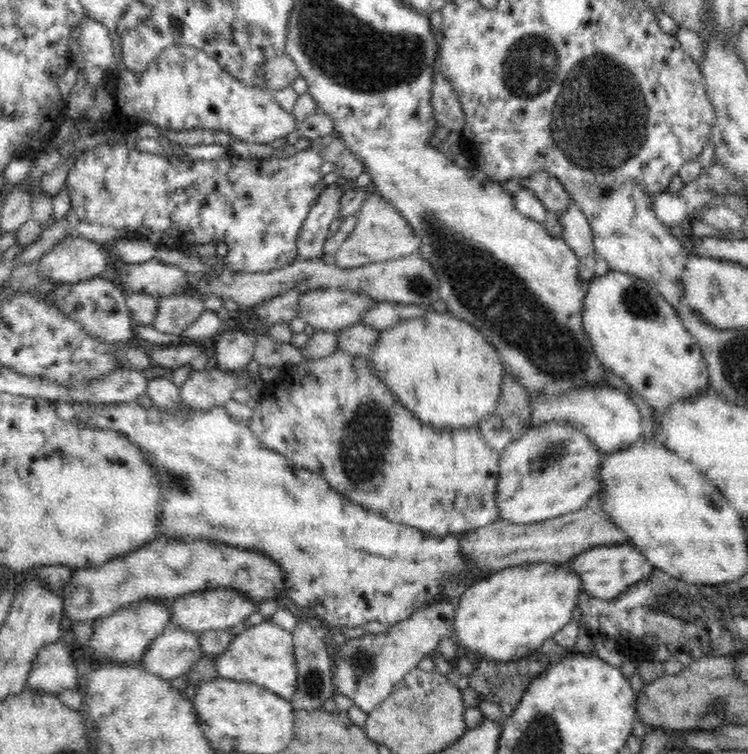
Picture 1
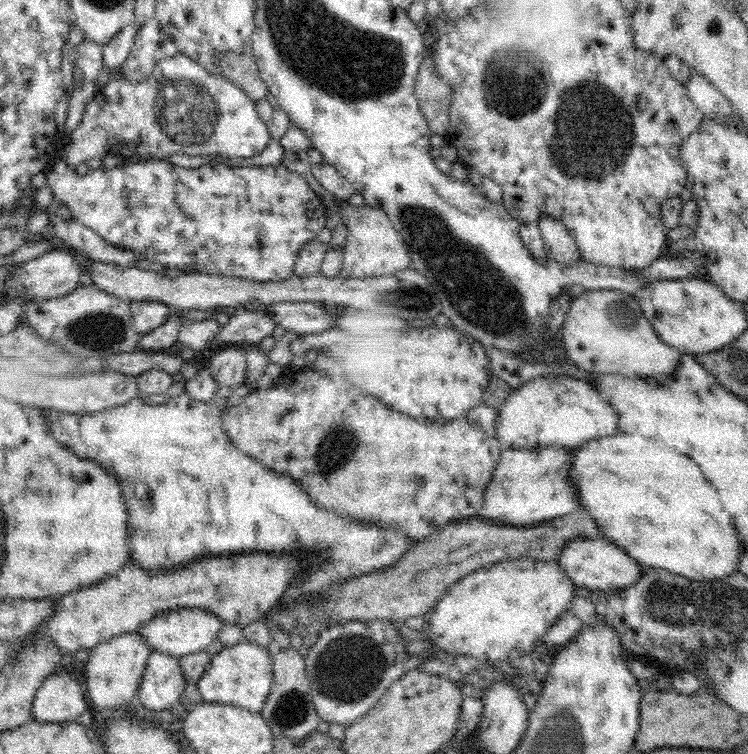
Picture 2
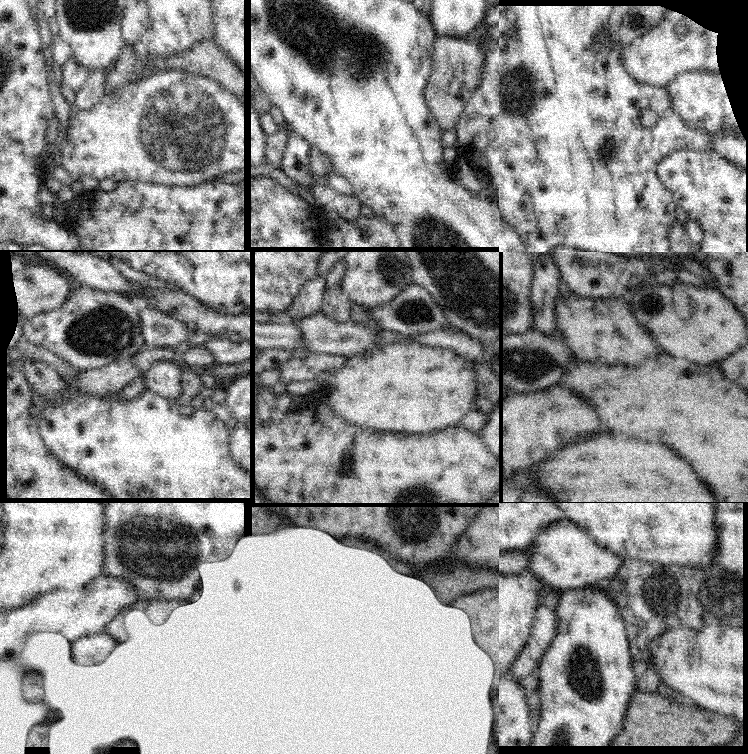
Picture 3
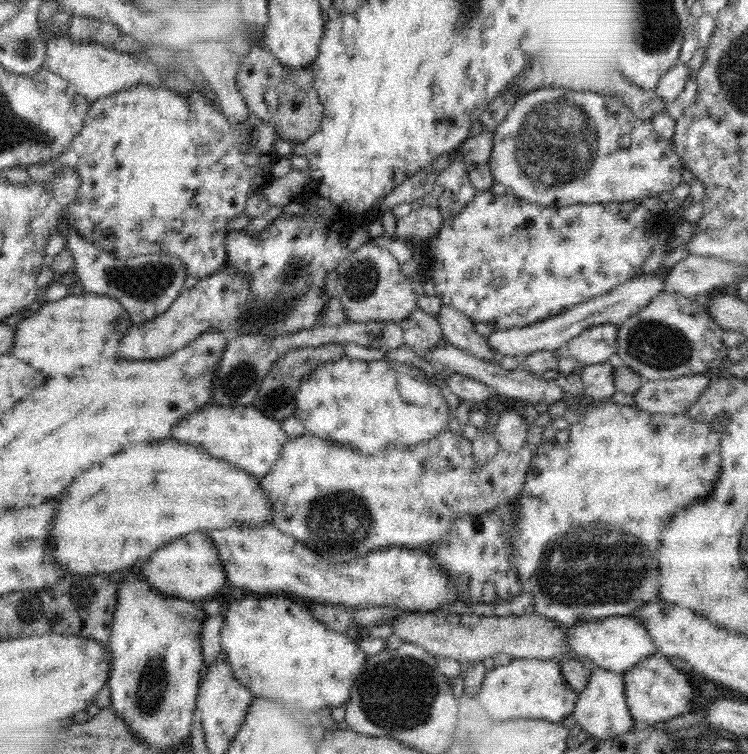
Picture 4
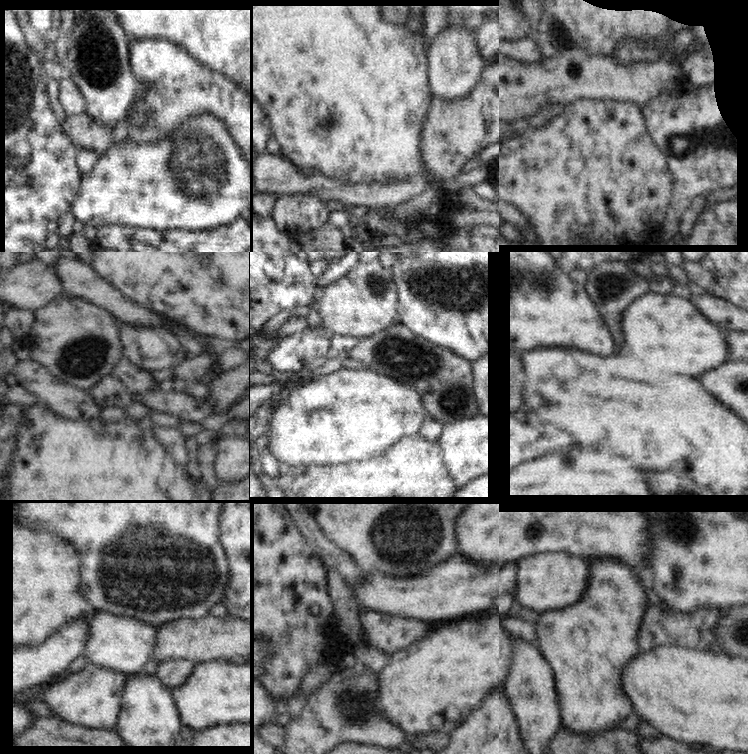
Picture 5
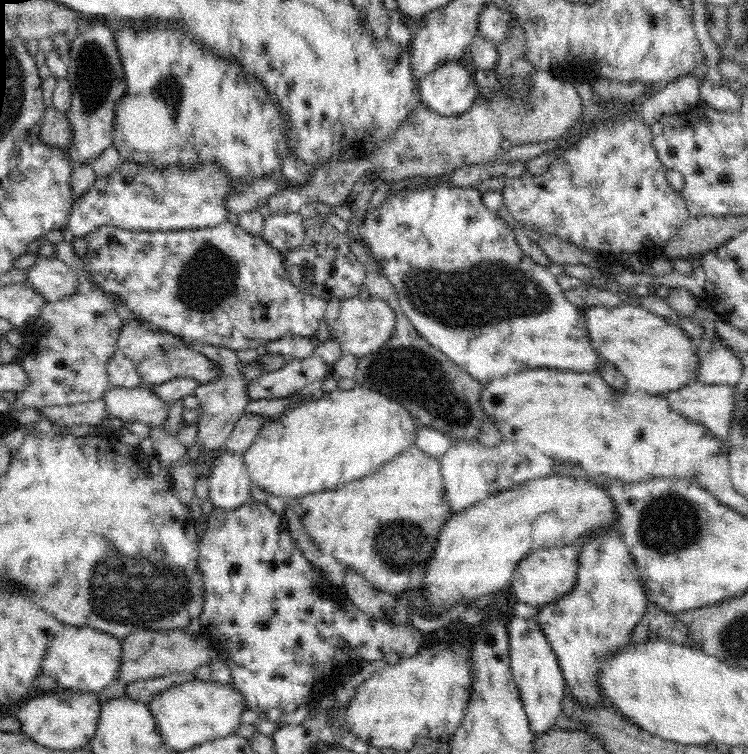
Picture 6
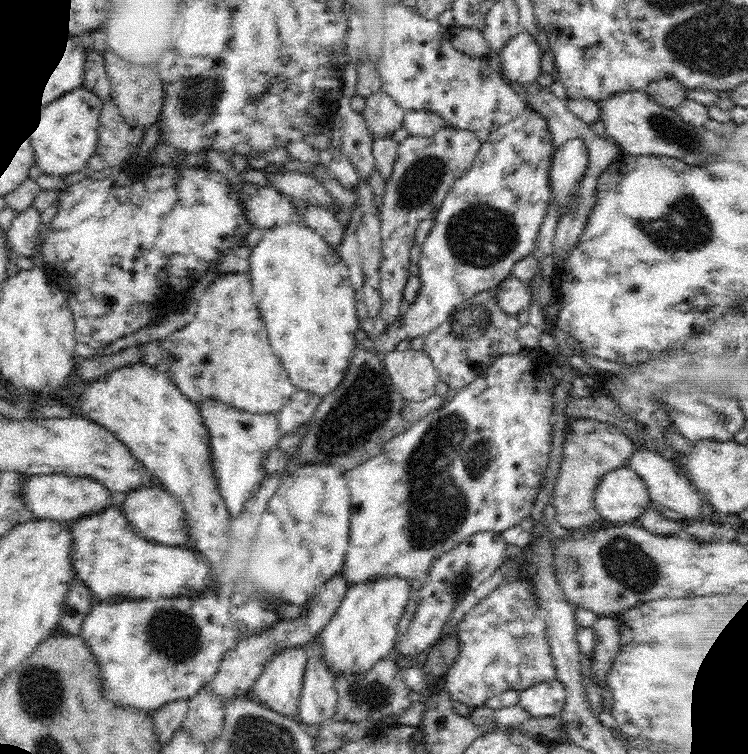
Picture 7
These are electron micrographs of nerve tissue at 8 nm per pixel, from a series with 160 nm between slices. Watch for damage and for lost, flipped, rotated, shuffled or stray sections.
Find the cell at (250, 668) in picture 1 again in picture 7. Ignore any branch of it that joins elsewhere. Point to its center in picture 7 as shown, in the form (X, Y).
(63, 137)

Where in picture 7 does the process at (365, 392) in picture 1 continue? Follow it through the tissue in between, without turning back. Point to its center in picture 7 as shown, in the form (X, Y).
(223, 356)

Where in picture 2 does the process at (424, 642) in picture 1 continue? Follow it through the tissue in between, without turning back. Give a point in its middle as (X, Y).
(351, 667)

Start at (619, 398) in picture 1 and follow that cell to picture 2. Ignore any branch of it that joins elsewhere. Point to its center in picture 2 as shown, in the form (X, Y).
(551, 411)

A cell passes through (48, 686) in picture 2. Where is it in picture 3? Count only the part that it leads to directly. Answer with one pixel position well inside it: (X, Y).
(30, 694)

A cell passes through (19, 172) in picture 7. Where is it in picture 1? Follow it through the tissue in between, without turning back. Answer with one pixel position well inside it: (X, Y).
(245, 720)

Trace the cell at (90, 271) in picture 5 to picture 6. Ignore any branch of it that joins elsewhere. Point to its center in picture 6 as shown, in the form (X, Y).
(55, 281)

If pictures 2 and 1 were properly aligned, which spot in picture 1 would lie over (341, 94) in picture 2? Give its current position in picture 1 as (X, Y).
(365, 96)

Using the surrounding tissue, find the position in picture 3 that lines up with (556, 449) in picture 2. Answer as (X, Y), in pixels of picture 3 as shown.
(563, 449)

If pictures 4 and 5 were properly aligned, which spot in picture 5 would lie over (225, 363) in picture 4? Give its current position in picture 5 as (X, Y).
(533, 354)

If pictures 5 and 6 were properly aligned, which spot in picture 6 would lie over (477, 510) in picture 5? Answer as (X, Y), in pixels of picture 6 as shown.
(473, 509)

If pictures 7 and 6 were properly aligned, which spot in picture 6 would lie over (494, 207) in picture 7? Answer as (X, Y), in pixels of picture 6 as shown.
(187, 287)

